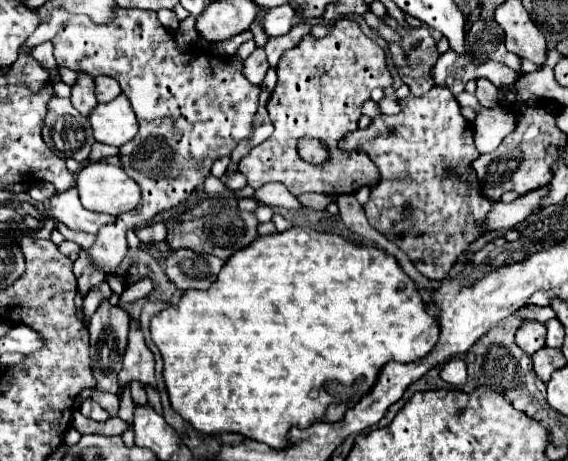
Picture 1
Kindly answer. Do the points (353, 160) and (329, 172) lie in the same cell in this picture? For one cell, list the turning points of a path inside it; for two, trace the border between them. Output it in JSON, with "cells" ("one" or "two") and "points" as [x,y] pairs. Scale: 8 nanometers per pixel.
{"cells":"one","points":[[341,165]]}

